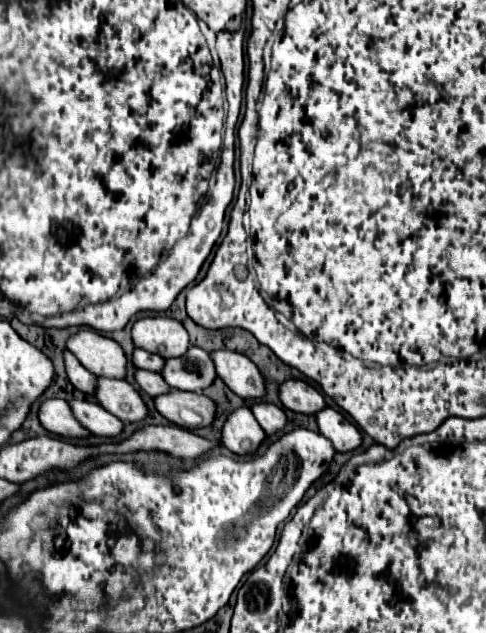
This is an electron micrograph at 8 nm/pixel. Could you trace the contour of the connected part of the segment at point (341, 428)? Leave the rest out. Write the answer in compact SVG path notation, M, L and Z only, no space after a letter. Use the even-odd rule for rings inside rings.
M324 408L316 412L316 422L320 428L320 434L326 436L336 452L352 452L362 444L362 436L354 424L350 424L338 410Z

